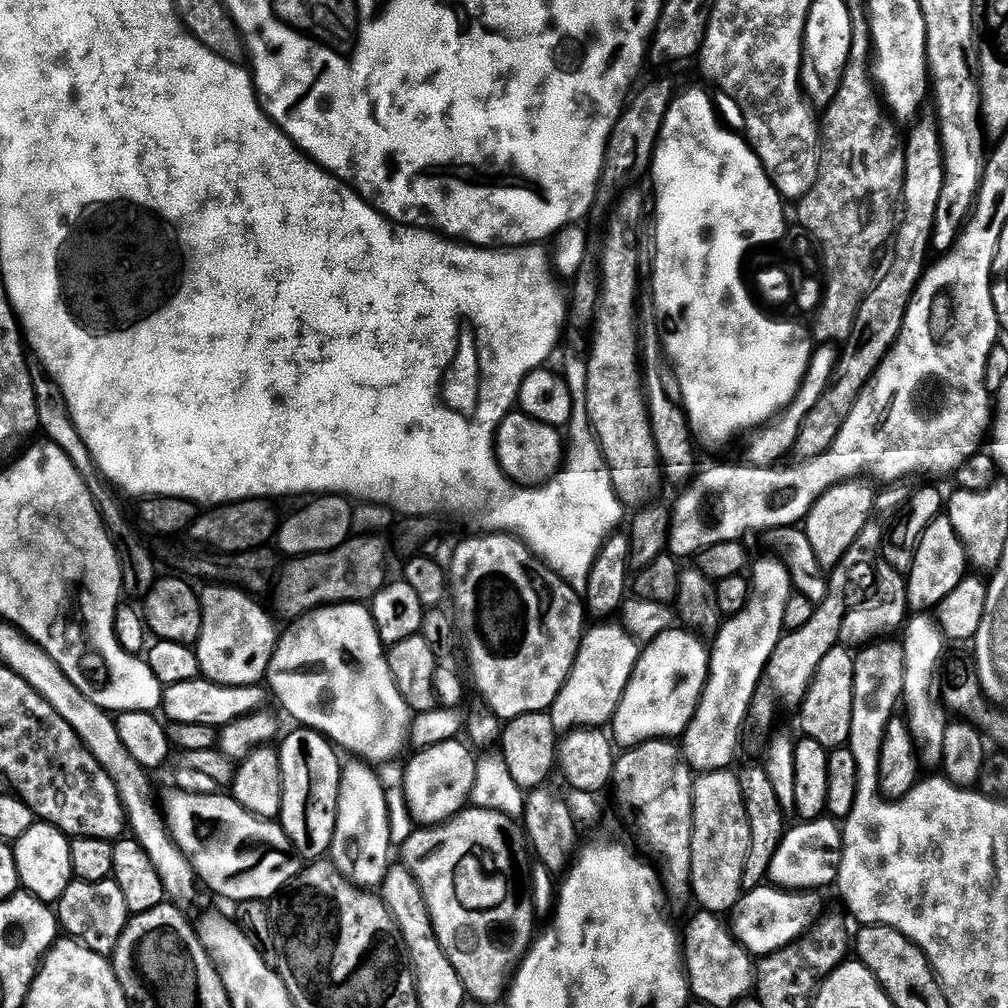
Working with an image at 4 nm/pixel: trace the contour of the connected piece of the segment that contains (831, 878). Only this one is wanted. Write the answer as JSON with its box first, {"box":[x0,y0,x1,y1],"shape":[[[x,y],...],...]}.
{"box":[768,816,844,891],"shape":[[[829,816],[801,821],[797,825],[785,831],[768,871],[769,881],[785,891],[813,891],[828,885],[831,887],[837,878],[844,851],[841,825]]]}

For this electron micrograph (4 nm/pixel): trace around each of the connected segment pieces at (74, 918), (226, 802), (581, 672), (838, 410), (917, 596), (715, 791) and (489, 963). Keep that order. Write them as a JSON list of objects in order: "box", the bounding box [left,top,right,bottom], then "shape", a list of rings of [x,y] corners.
[{"box":[58,878,130,957],"shape":[[[73,878],[70,886],[66,886],[66,894],[62,894],[58,901],[58,919],[61,929],[71,939],[86,945],[100,956],[111,957],[126,930],[130,913],[122,886],[118,886],[116,880],[109,878],[102,882],[82,882]]]},{"box":[162,790,306,901],"shape":[[[172,790],[165,800],[163,797],[162,812],[172,839],[188,857],[203,887],[209,893],[217,892],[224,900],[271,901],[306,867],[304,857],[296,853],[276,820],[259,820],[231,795],[206,796]]]},{"box":[550,622,642,733],"shape":[[[600,622],[597,628],[589,627],[585,631],[572,672],[550,709],[557,733],[571,732],[573,728],[604,728],[611,725],[612,715],[626,694],[642,651],[641,641],[619,623],[612,623],[616,622]]]},{"box":[794,118,944,460],"shape":[[[932,118],[923,120],[915,125],[917,128],[913,130],[909,140],[906,140],[902,215],[894,233],[892,261],[888,264],[888,273],[885,276],[883,273],[877,279],[870,294],[862,302],[858,318],[854,318],[854,330],[839,353],[832,383],[828,385],[822,398],[818,398],[814,410],[810,410],[810,414],[806,416],[794,449],[795,455],[800,455],[797,457],[804,460],[813,460],[818,454],[830,450],[830,446],[838,438],[838,430],[846,426],[846,418],[850,418],[850,410],[854,410],[854,404],[858,402],[862,390],[872,381],[872,376],[880,369],[880,363],[896,345],[896,339],[904,325],[906,310],[914,298],[920,279],[929,267],[928,252],[930,253],[932,243],[934,218],[938,214],[938,198],[942,198],[944,185],[944,151],[940,149],[937,121]]]},{"box":[906,514,970,614],"shape":[[[941,514],[930,522],[926,528],[926,534],[918,542],[918,550],[914,558],[914,566],[906,574],[908,581],[908,607],[913,613],[924,614],[929,610],[936,610],[941,602],[962,582],[970,568],[968,551],[964,548],[950,518],[946,514]]]},{"box":[691,771,750,913],"shape":[[[735,771],[702,772],[693,779],[694,786],[694,838],[692,839],[691,895],[696,895],[699,907],[706,912],[731,913],[744,895],[742,874],[750,854],[750,818],[746,818],[746,802],[742,798],[740,777]]]},{"box":[402,806,538,1001],"shape":[[[468,806],[465,807],[464,811],[453,816],[452,819],[445,820],[443,824],[417,827],[410,839],[402,845],[402,852],[404,852],[404,856],[402,856],[403,864],[408,867],[410,874],[414,874],[418,886],[422,886],[422,898],[426,898],[426,906],[430,910],[430,918],[434,922],[434,930],[436,931],[438,942],[442,946],[442,950],[446,950],[446,958],[450,958],[454,970],[458,970],[458,978],[462,978],[465,997],[469,1001],[503,1001],[510,987],[514,969],[527,956],[529,948],[532,947],[534,933],[537,931],[536,919],[538,919],[538,913],[533,907],[532,889],[530,887],[530,861],[528,862],[530,845],[526,839],[525,829],[511,816],[495,812],[494,810]]]}]

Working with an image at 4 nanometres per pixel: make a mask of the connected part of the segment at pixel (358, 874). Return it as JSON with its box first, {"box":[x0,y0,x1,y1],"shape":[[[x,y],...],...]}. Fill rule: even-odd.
{"box":[330,758,394,890],"shape":[[[348,758],[340,765],[340,797],[338,798],[338,818],[334,826],[334,838],[330,849],[331,863],[351,884],[363,890],[376,890],[384,883],[388,865],[393,859],[394,845],[390,838],[390,818],[388,817],[388,794],[386,784],[376,777],[377,769],[359,758]]]}

